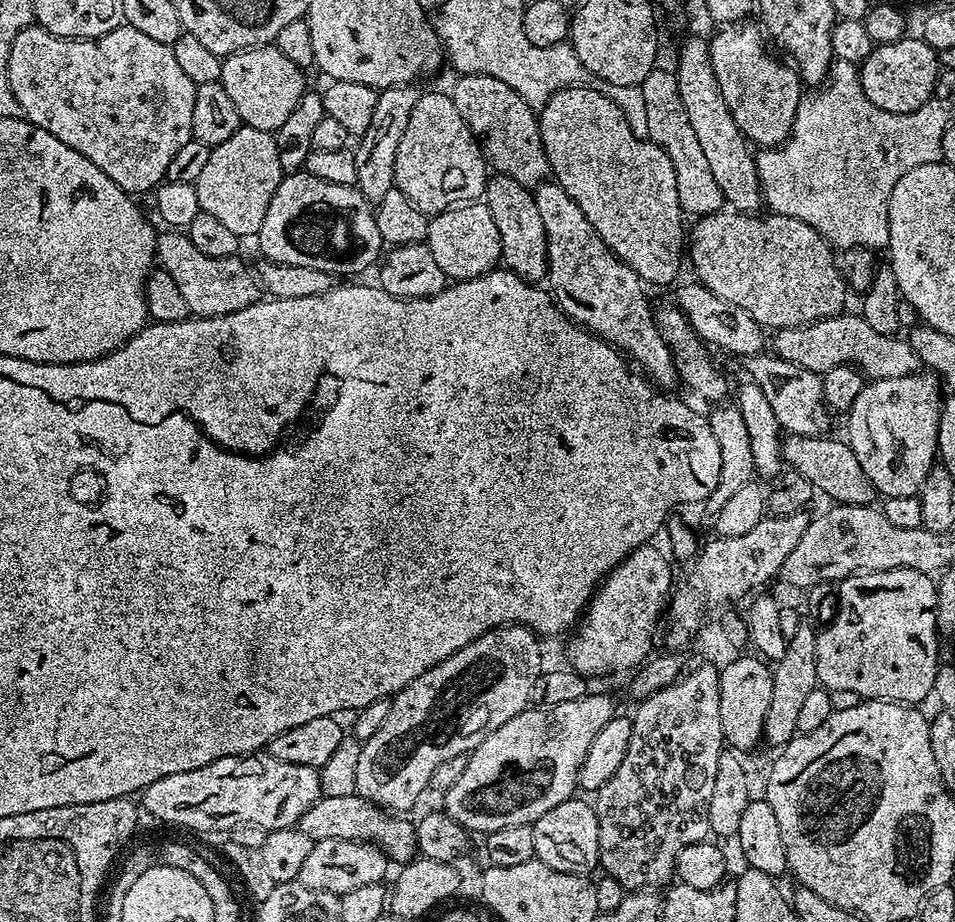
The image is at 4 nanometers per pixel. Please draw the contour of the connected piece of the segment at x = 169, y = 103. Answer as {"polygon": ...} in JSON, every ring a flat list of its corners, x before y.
{"polygon":[[29,26,23,28,14,38,10,46,10,58,8,59,8,73,10,74,10,90,14,90,14,98,18,98,20,116,29,120,34,126,46,130,46,134,54,134,58,142,66,142,70,150,78,150,82,158,90,158,106,178,110,178,124,192,137,194,136,192,151,193,156,185,164,180,166,166,170,166,174,154,186,146,186,142,193,140,192,123,194,122,194,94,196,86,190,82,190,78,178,67,169,45,162,42,154,42,154,38,142,34,142,30,134,30,127,26,121,26,110,30,110,34,99,36,96,40,67,40,65,36,55,36,50,34,45,28,39,26]]}

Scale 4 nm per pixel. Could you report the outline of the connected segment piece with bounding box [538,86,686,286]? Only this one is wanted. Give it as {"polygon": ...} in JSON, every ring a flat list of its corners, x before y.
{"polygon":[[573,86,571,88,563,88,554,94,544,103,544,107,539,109,538,119,540,122,540,133,542,134,542,146,546,150,546,158,550,162,550,170,552,171,551,179,562,186,562,190,566,190,566,194,570,194,570,198,574,198,574,202,578,202,578,210,582,210,582,214,586,214,590,226,594,226,594,230,598,230,598,234,602,238,602,242,606,242,606,246,617,256,622,262,626,262,626,266,630,266,630,270,634,270,634,274,638,274,645,285,652,284,668,284,680,272,680,259,683,261,686,256,686,224,684,228,684,219,686,213,678,202,678,178,674,178,674,162,670,162,670,158,666,154,666,150,659,148,654,141,638,138,632,130,630,124,626,122,626,116,622,114,622,110,618,110,618,106,608,97,607,91,596,88,588,88,589,86]]}

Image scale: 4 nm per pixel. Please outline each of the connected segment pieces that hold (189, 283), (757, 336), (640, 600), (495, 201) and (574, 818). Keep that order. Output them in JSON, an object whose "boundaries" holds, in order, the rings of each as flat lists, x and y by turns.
{"boundaries":[[[164,230,156,238,156,260,159,267,177,284,184,295,186,306,193,317,214,318,222,314,234,314,234,310,246,310,246,306,261,299,262,289,253,273,244,269,239,255,226,258,210,258,196,249,194,242,180,230]],[[699,282,691,283,684,284,677,290,674,303,676,309,686,318,686,322,690,322,698,338,702,338,704,343,713,349,721,348,732,356,740,356,739,358,758,356,765,351,765,329,761,328,758,322,754,322,754,318,746,314,742,306,734,306,734,302,726,302,726,298,718,298,718,294,714,294]],[[647,543,636,548,601,580,600,587,588,601,584,615,567,637,567,663,572,671,585,678,604,676,607,672,635,669,653,655,652,643,658,640,656,627,661,627,674,589,674,577,668,565,669,557,652,547,651,543]],[[496,174,489,179,482,203,490,210,502,238,500,259,503,267,526,281,543,281,548,274,546,226,542,226,542,217,538,214,538,202,533,189,522,186,522,182,514,182,514,178]],[[573,798,546,810,542,818,532,825,534,830,534,850,536,859,541,860,559,872,588,876,597,871,600,855,598,854,598,818,596,809,579,798]]]}

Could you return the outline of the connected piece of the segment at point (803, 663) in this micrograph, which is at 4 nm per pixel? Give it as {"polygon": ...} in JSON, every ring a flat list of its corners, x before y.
{"polygon":[[801,622,798,630,794,630,794,638,788,640,786,654,775,661,772,668,772,693,770,694,770,710,766,710,764,723,764,740,767,743,783,746,797,735,798,717,804,700,810,690,818,686,818,642,817,629,811,623]]}

